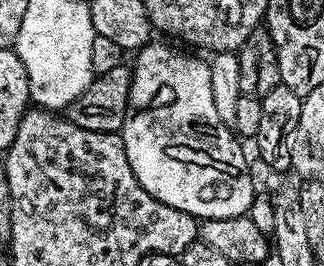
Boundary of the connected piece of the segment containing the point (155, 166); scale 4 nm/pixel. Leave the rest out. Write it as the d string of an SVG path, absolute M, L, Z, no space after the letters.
M156 41L146 43L140 51L136 52L135 59L137 59L137 64L132 64L131 67L133 81L131 93L129 94L129 113L125 117L125 123L121 126L119 134L123 145L127 149L127 161L131 161L131 169L135 173L139 185L143 185L143 189L147 189L147 193L151 193L159 201L163 201L183 213L192 215L198 221L203 219L226 219L227 217L239 219L248 216L255 194L253 175L249 172L249 163L245 160L245 151L241 148L243 146L242 140L234 134L230 124L221 120L215 109L215 97L211 97L211 69L209 63L206 60L196 59L193 55L184 55L183 52L176 51L175 48L168 47L165 43L156 43Z

